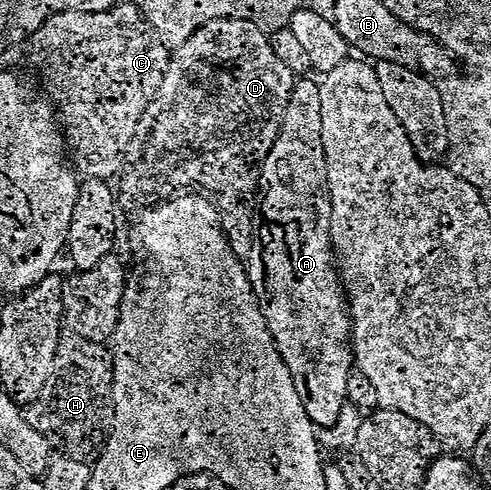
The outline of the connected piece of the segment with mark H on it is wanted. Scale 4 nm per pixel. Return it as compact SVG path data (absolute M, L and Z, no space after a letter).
M64 333L59 341L55 369L51 378L45 384L42 396L37 401L26 407L25 413L29 424L37 428L37 432L47 435L56 447L64 451L66 457L76 458L78 462L94 463L102 449L107 445L107 440L115 421L115 360L109 356L99 342L86 338L83 334Z

